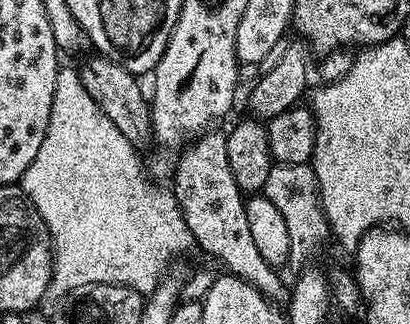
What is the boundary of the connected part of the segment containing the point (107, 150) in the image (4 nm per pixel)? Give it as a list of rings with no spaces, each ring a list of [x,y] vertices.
[[[60,65],[57,72],[57,85],[53,88],[53,112],[49,112],[47,135],[45,140],[41,140],[41,148],[37,148],[37,156],[33,160],[33,164],[29,164],[29,168],[23,173],[21,179],[23,193],[35,205],[36,212],[45,220],[51,233],[53,261],[51,263],[51,283],[47,289],[48,299],[62,300],[66,294],[85,284],[121,284],[133,288],[138,294],[149,295],[158,288],[159,282],[172,269],[171,261],[178,254],[185,253],[189,248],[192,249],[192,236],[189,228],[186,227],[186,220],[173,190],[149,177],[148,171],[145,169],[145,162],[139,159],[139,154],[137,147],[129,144],[129,140],[125,140],[125,136],[121,136],[117,124],[113,124],[113,120],[109,120],[109,116],[105,116],[105,112],[101,112],[101,108],[97,108],[97,100],[93,100],[93,96],[89,96],[89,92],[85,92],[85,84],[81,84],[78,69],[74,65]]]

